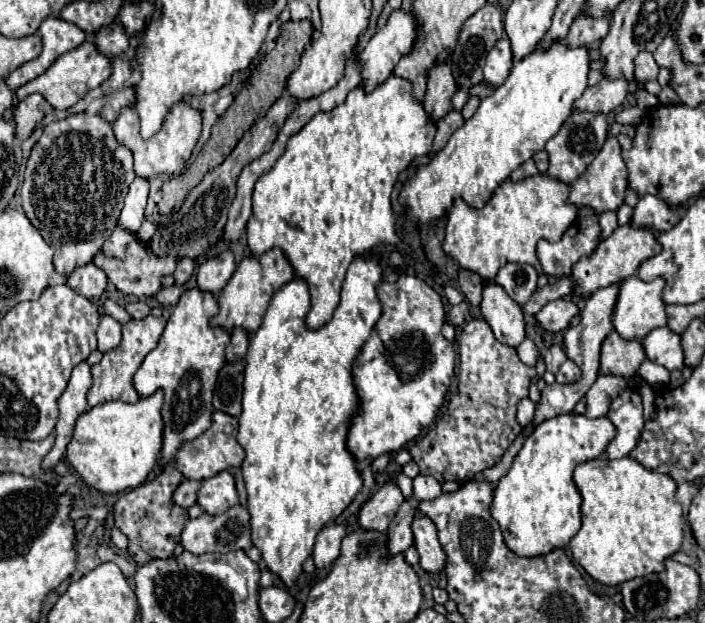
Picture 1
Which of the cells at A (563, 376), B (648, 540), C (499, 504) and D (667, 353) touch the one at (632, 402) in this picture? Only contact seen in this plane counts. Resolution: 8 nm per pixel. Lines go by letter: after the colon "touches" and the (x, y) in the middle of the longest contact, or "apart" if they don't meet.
A: apart
B: touches (614, 459)
C: touches (614, 434)
D: apart

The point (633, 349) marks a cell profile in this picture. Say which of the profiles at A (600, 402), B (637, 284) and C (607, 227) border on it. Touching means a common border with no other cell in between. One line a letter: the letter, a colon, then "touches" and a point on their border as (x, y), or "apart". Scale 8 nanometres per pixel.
A: touches (614, 375)
B: touches (623, 337)
C: apart

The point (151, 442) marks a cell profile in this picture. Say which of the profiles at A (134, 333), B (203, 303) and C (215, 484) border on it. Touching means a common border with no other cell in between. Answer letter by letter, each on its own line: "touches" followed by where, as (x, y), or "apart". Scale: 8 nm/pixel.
A: touches (115, 400)
B: touches (162, 421)
C: apart

